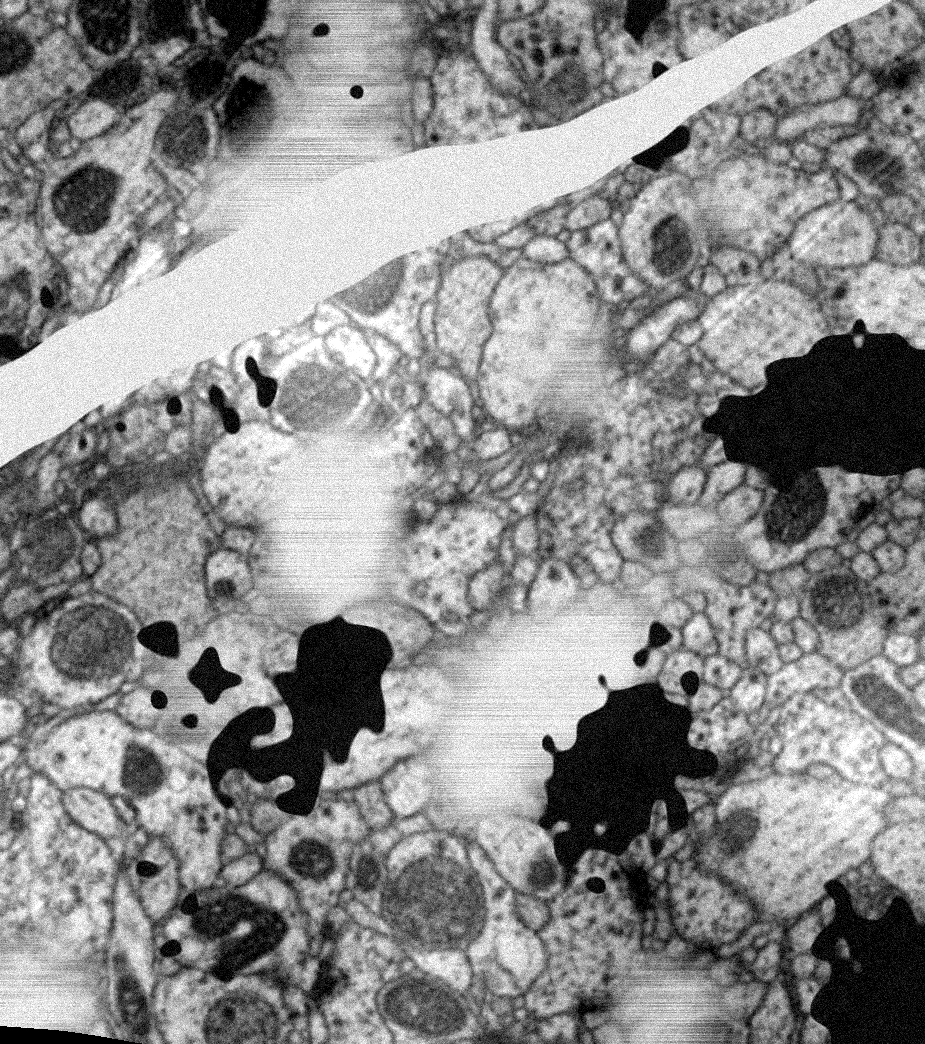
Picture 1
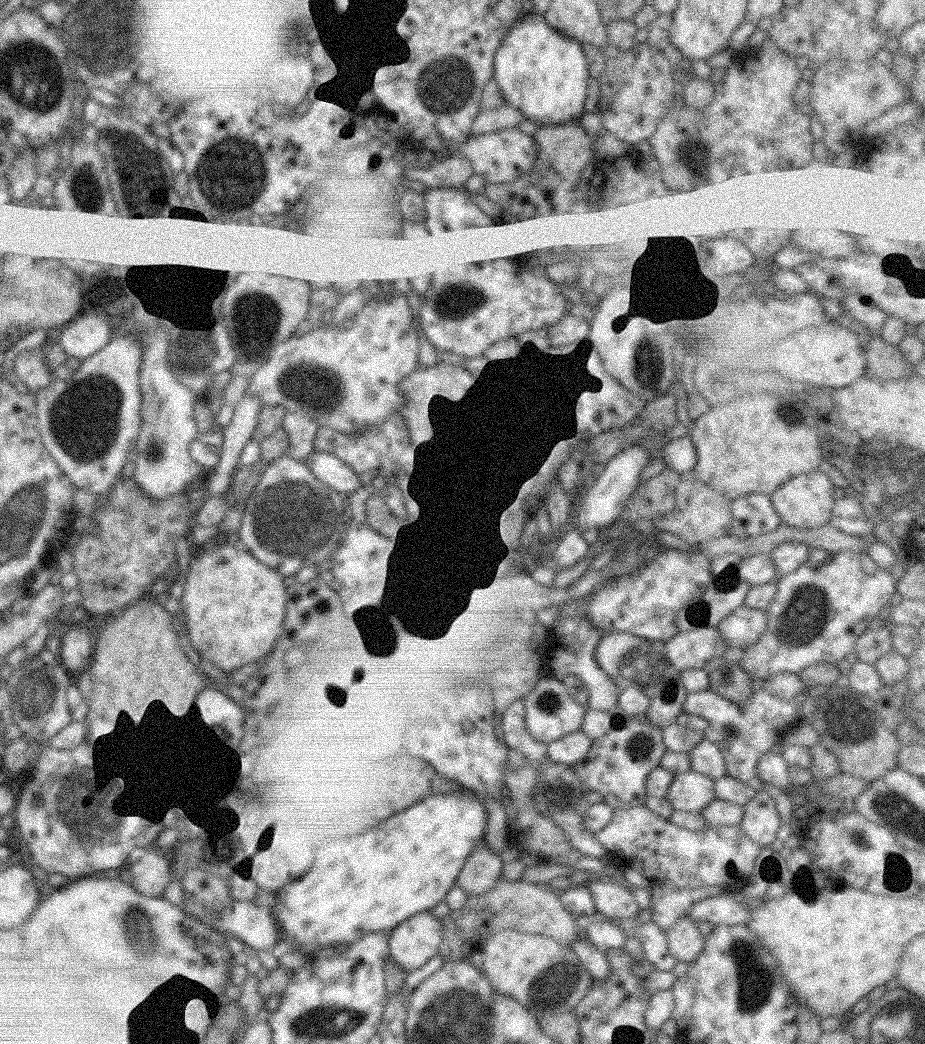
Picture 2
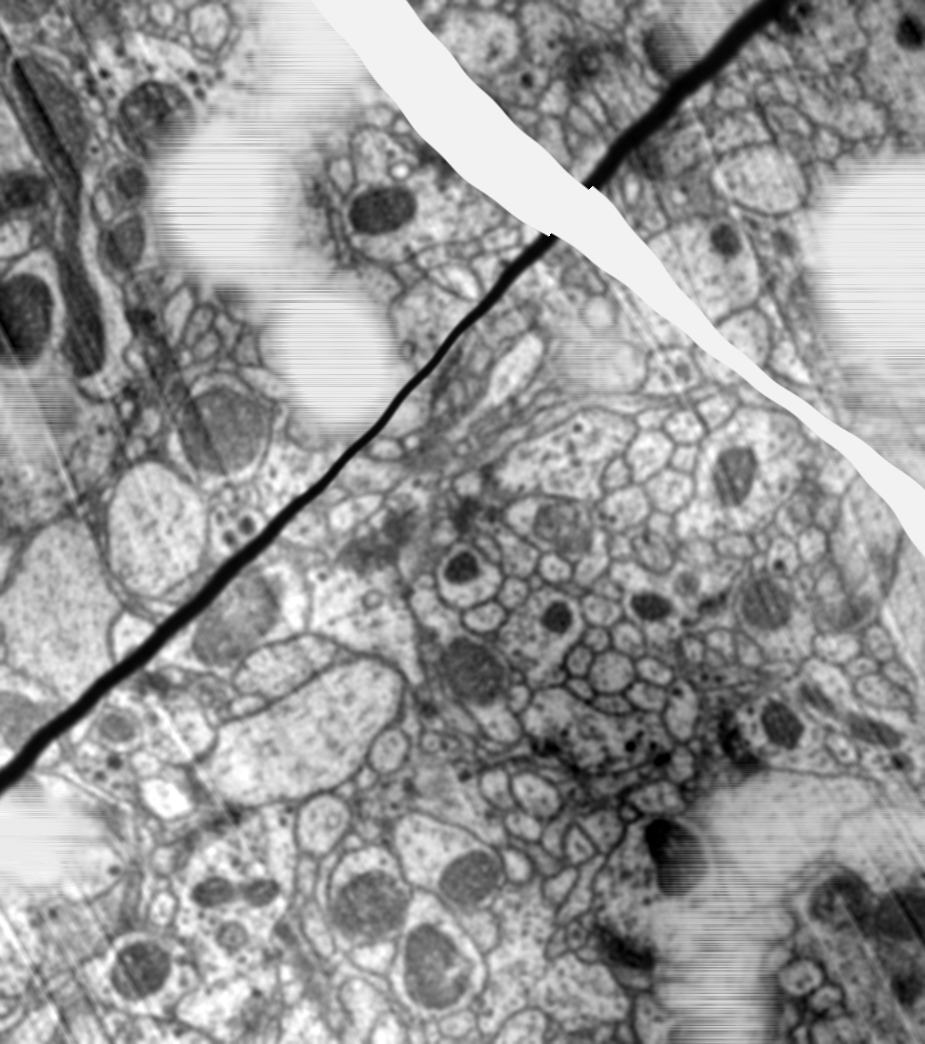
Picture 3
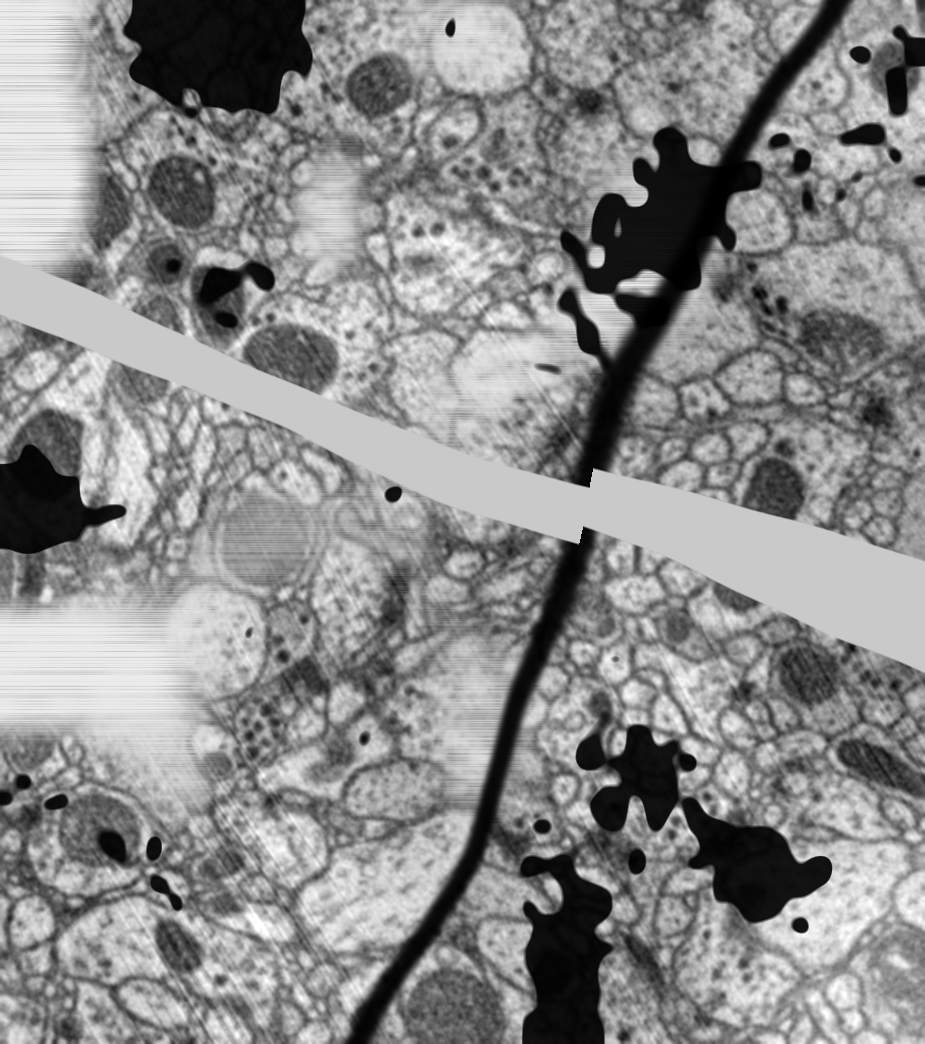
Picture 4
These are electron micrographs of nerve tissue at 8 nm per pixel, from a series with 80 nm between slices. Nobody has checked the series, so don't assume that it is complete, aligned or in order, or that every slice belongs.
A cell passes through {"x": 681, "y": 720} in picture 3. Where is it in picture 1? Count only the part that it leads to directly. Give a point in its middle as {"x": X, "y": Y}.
{"x": 749, "y": 691}

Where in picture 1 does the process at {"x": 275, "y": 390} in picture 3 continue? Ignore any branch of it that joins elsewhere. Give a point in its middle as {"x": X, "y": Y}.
{"x": 348, "y": 346}

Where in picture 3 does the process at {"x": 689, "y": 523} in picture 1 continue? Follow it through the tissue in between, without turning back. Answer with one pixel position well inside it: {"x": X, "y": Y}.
{"x": 618, "y": 510}

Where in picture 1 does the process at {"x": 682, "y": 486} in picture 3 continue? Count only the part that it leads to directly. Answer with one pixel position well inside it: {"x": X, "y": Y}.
{"x": 743, "y": 502}

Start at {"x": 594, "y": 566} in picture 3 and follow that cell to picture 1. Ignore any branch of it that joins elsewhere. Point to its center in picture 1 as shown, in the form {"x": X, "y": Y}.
{"x": 654, "y": 595}

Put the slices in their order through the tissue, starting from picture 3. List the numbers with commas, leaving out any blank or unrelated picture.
3, 2, 4, 1

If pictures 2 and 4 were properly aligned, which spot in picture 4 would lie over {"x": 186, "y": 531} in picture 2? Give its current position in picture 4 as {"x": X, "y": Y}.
{"x": 159, "y": 568}

